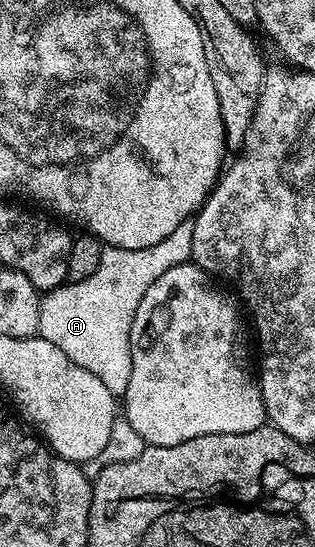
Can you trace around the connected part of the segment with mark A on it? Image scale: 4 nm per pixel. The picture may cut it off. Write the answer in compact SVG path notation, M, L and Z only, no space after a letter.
M190 221L180 224L152 247L126 250L107 246L101 252L101 264L97 264L93 276L80 282L67 282L42 295L38 337L49 340L49 344L57 344L73 364L85 368L85 372L93 372L111 394L126 394L131 371L131 325L137 304L141 304L141 296L149 292L149 284L153 284L157 276L169 272L169 268L177 268L177 264L191 261L192 248Z

